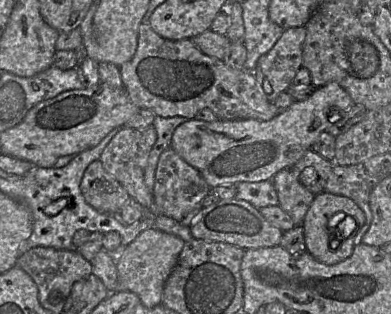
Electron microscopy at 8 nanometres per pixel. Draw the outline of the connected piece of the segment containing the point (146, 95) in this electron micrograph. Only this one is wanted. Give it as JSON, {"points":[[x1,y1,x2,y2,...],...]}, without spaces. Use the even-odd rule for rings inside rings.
{"points":[[140,24,137,50,130,61,119,67,119,71,130,100,139,109,149,109,159,117,180,116,189,120,204,108,209,108,219,120,268,121,278,114,275,106,258,89,252,71,232,68,223,60,203,54,191,39,167,40,155,33,148,24]]}

